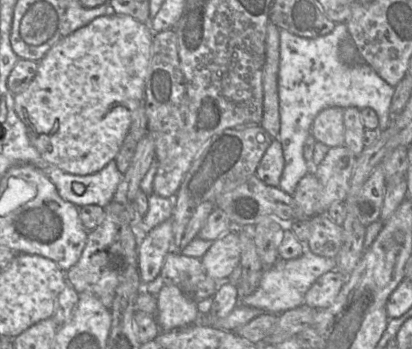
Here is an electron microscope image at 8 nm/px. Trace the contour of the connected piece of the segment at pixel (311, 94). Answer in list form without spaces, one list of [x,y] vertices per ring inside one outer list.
[[[336,23],[332,32],[316,38],[300,37],[280,29],[278,93],[281,125],[276,139],[282,145],[285,165],[278,187],[290,195],[294,194],[298,182],[312,170],[311,164],[304,158],[303,147],[311,134],[313,120],[323,109],[372,108],[378,116],[380,131],[390,124],[390,106],[395,88],[365,61],[347,64],[341,60],[340,45],[349,36],[346,23]]]

